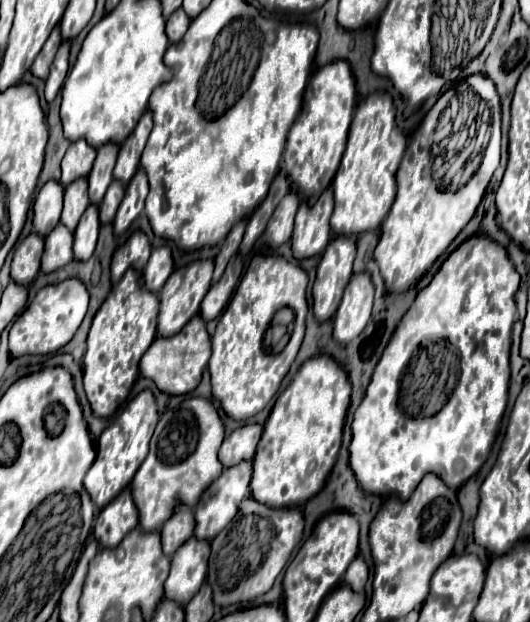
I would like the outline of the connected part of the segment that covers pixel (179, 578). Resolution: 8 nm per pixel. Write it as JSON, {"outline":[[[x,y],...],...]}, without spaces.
{"outline":[[[191,538],[187,540],[171,560],[171,574],[165,582],[165,598],[181,606],[199,592],[207,576],[209,560],[209,542]]]}

